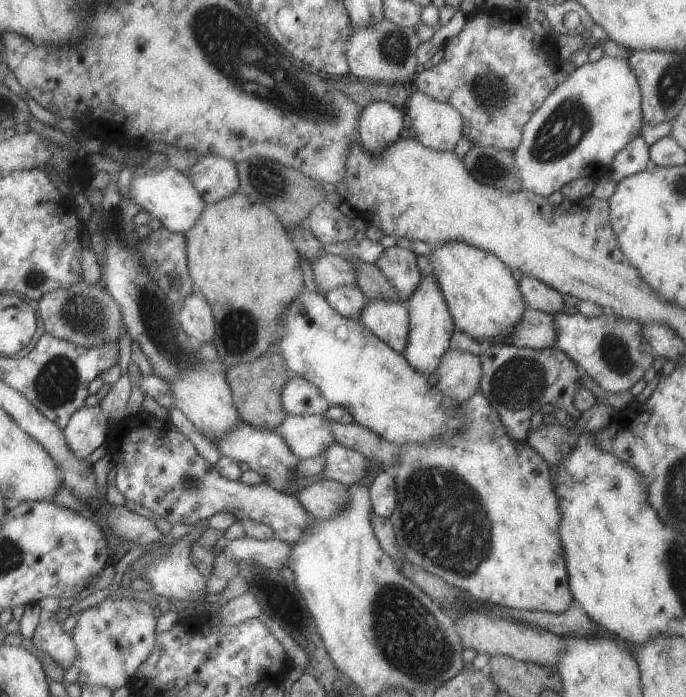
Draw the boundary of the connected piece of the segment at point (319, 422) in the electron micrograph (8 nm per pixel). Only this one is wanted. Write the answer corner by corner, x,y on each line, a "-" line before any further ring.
287,415
276,433
299,459
322,455
335,442
329,419
324,415

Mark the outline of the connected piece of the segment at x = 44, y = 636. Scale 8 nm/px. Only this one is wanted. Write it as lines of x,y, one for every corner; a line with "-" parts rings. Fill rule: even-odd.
55,617
47,618
38,622
30,642
35,650
46,654
62,670
67,670
77,658
77,651
71,635
61,628
62,620

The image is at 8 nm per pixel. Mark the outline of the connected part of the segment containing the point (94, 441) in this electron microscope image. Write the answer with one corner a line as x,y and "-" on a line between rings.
99,405
82,406
67,420
63,428
65,444
77,458
87,458
95,448
103,445
109,426

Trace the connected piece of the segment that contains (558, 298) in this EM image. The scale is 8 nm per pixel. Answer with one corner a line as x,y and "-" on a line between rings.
523,275
519,278
518,284
527,307
550,315
571,311
563,302
561,294
543,282

